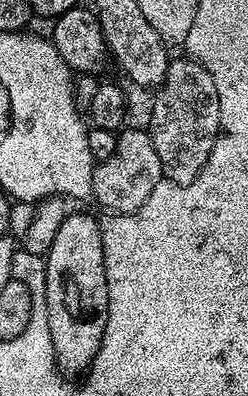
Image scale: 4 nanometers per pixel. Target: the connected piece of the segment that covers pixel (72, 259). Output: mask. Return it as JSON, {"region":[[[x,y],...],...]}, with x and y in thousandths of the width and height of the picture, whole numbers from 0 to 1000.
{"region":[[[282,533],[177,654],[190,801],[230,927],[258,947],[310,955],[371,922],[383,894],[415,876],[431,823],[440,755],[407,556],[343,535]]]}

